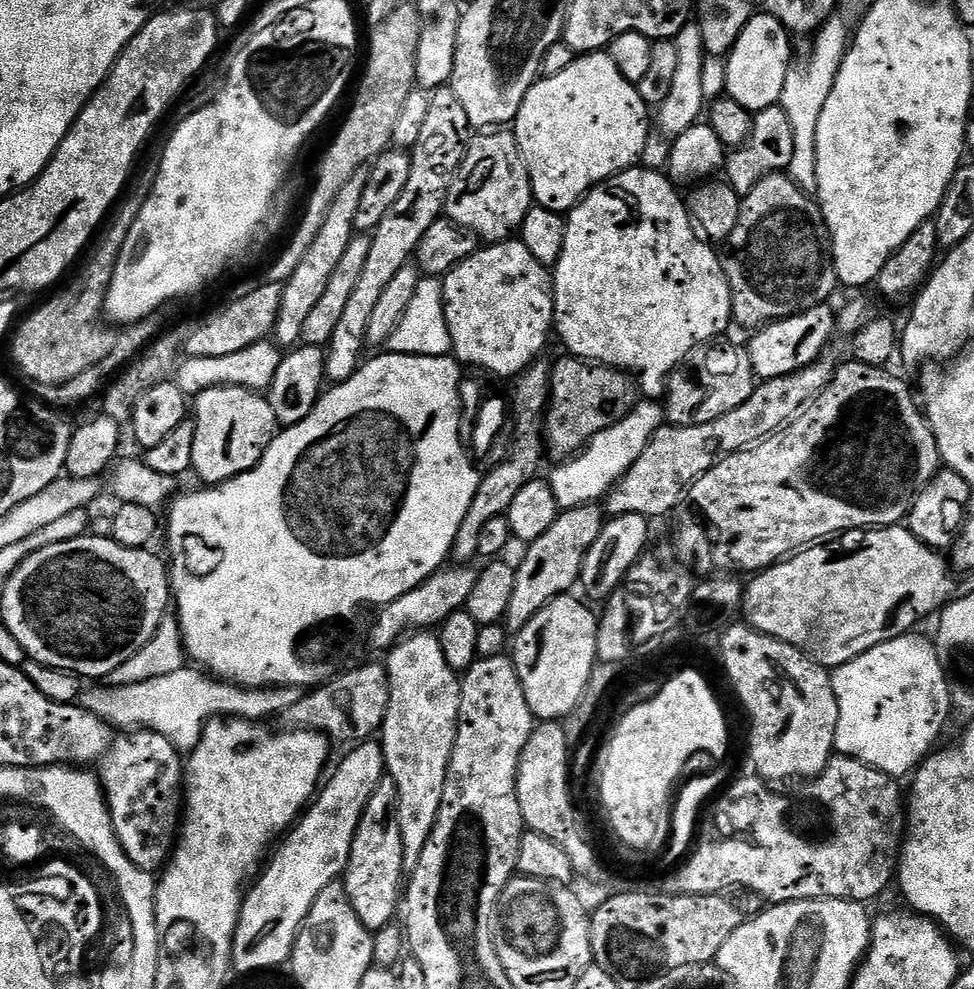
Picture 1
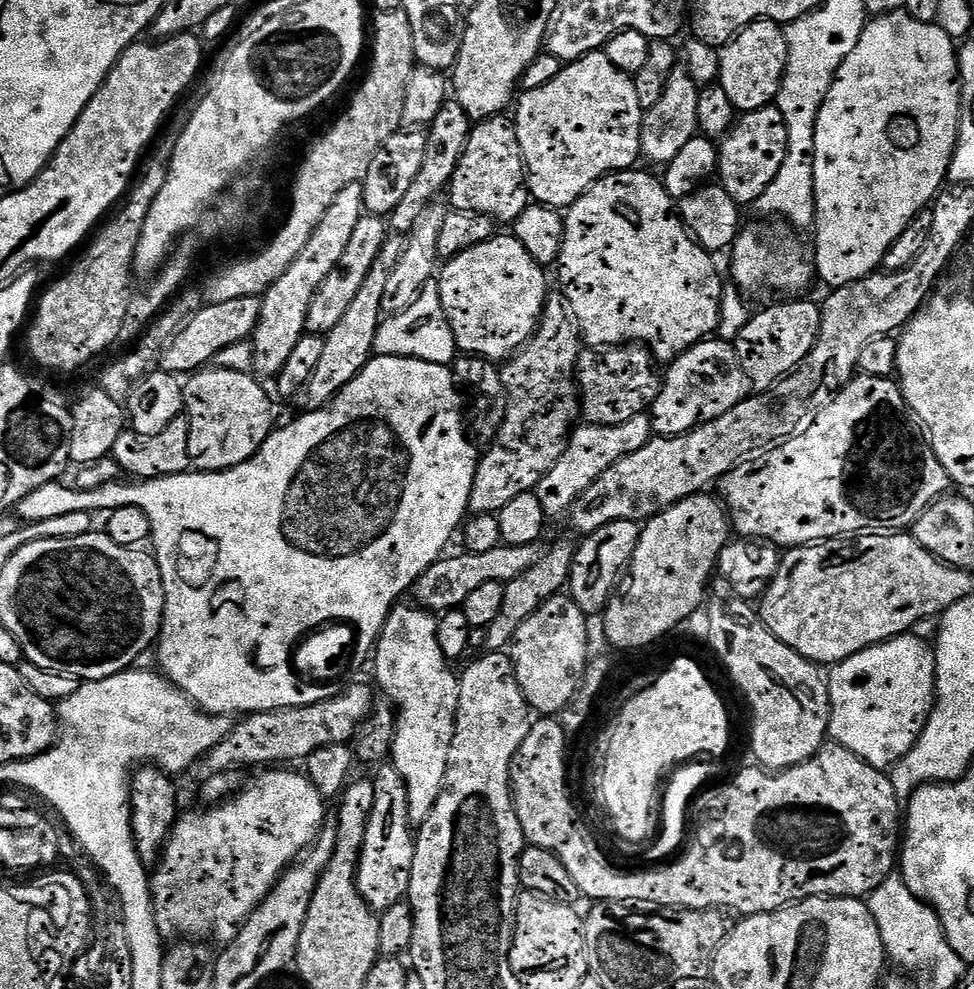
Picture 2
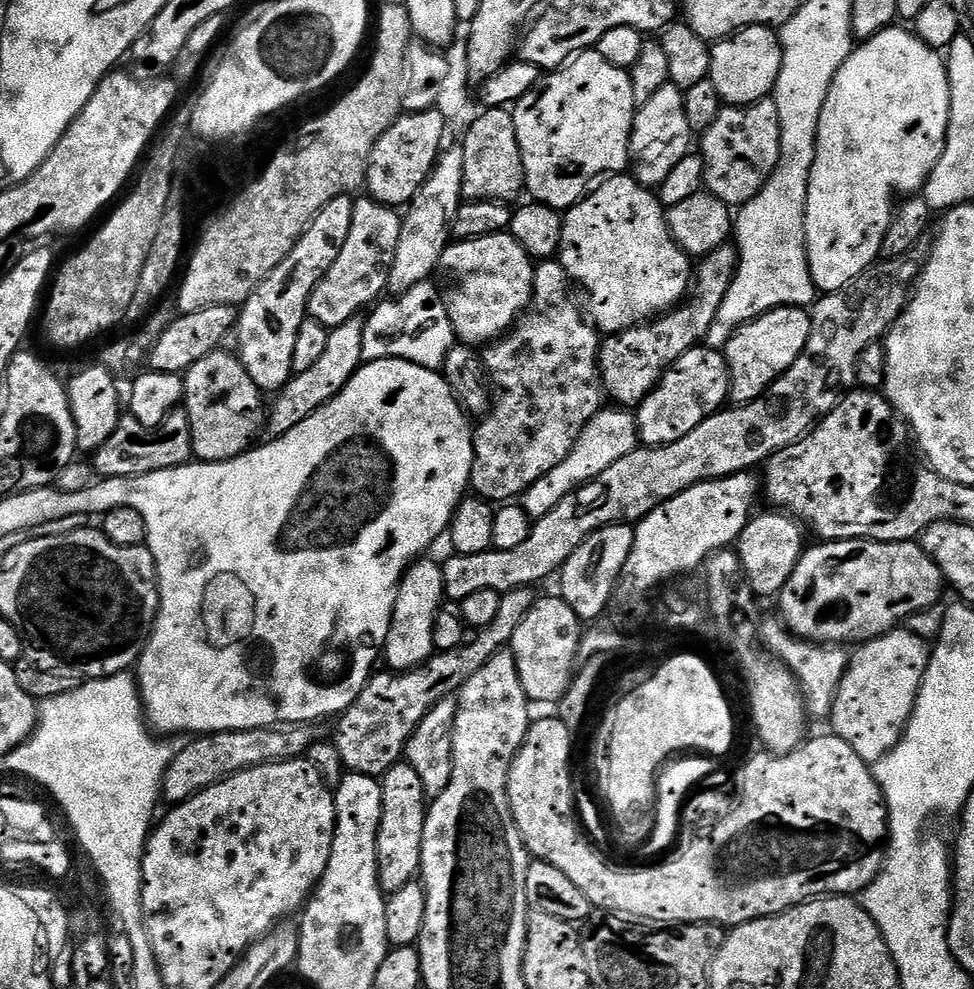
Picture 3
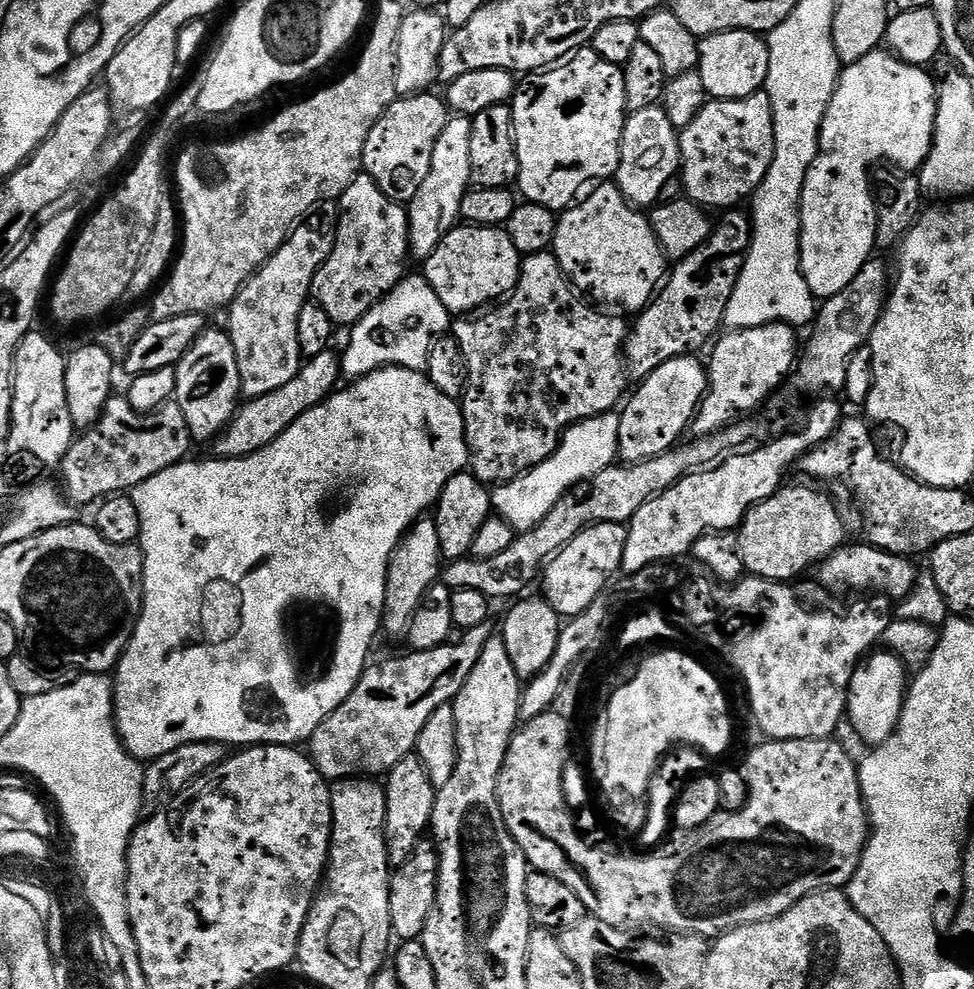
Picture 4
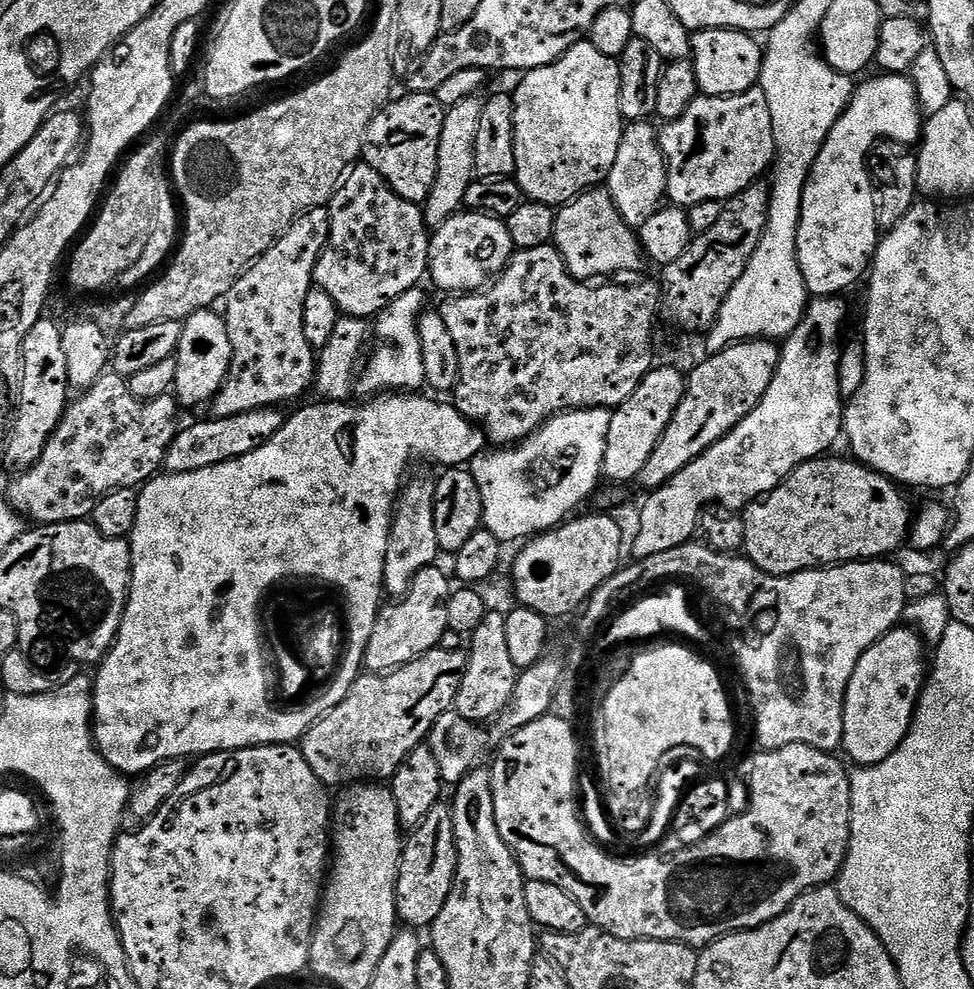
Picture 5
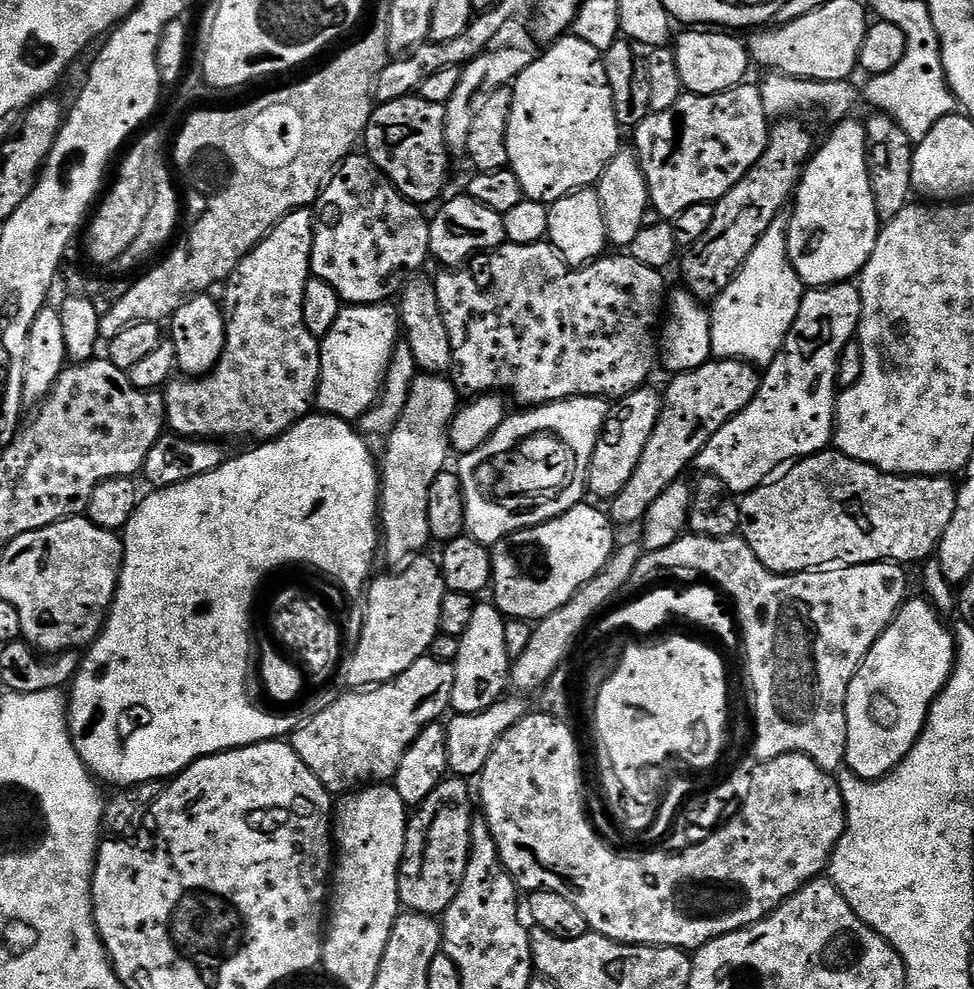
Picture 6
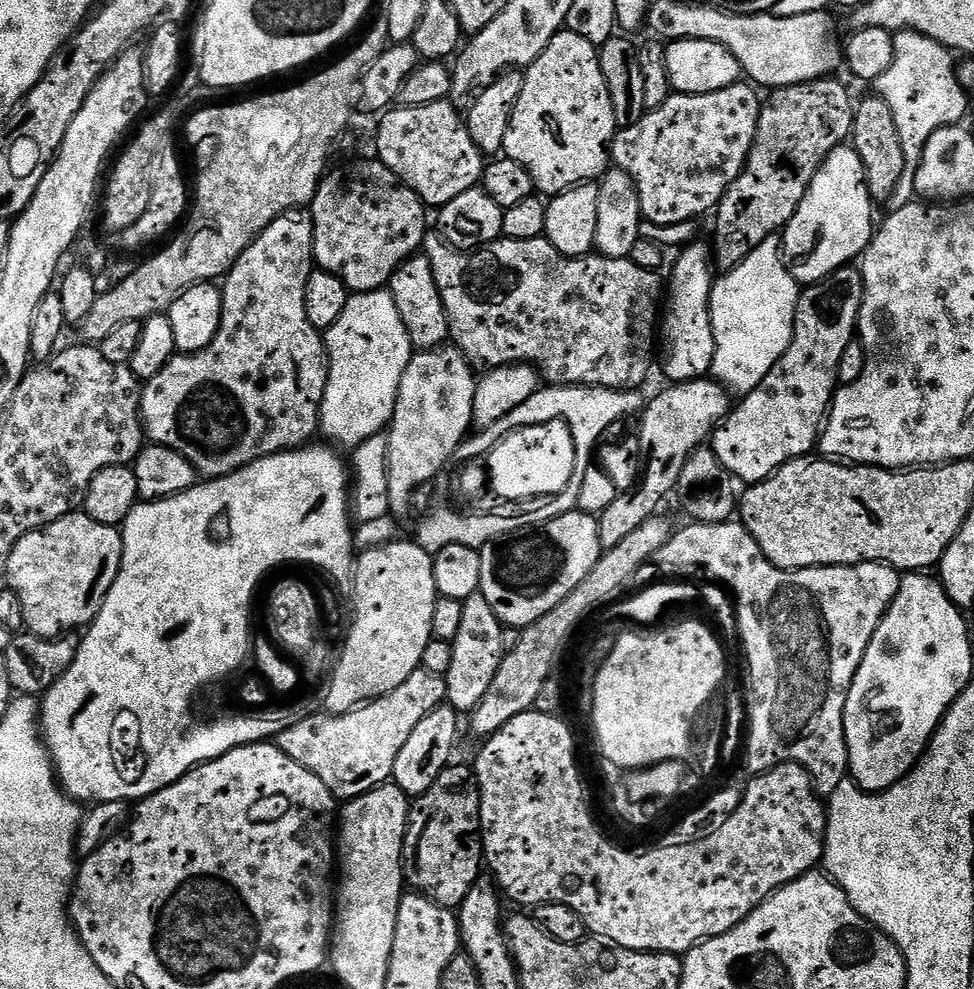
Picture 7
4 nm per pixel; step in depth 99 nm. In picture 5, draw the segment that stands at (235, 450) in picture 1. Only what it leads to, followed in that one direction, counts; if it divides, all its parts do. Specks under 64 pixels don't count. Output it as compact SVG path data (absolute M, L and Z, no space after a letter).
M203 308L183 321L182 338L176 347L176 383L174 395L185 409L196 408L199 404L207 405L218 394L218 390L226 382L232 347L230 334L223 315L212 308Z

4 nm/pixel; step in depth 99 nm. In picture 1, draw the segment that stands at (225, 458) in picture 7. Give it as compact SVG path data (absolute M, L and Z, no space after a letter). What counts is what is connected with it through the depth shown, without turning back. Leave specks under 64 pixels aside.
M361 170L354 174L354 178L350 178L350 182L346 182L346 186L342 186L338 198L334 198L334 206L330 206L330 214L326 214L326 222L322 222L322 230L318 230L318 238L310 242L310 250L306 250L302 262L298 262L298 270L294 270L294 274L290 274L290 278L284 281L282 306L278 310L274 333L275 343L281 349L288 350L301 343L302 325L314 311L315 304L321 300L322 293L326 291L326 285L330 283L330 277L338 267L346 246L350 246L352 237L357 235L354 218L358 215L358 205L366 190L367 181L368 172Z

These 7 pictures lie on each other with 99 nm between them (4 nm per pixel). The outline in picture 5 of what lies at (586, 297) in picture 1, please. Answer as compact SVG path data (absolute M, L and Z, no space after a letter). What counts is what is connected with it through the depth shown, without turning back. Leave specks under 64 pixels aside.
M604 186L580 193L557 211L554 247L564 259L569 274L585 282L593 278L612 278L615 272L636 272L646 263L639 235L628 227L622 214L618 214Z

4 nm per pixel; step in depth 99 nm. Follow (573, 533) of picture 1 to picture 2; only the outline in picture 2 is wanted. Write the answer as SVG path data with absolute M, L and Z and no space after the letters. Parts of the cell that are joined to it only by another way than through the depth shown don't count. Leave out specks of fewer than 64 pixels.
M564 540L561 544L554 545L549 552L547 549L541 555L538 563L530 570L518 574L518 578L514 578L504 585L502 610L498 610L498 618L494 618L494 622L490 622L487 629L489 649L507 649L518 634L518 626L522 626L522 622L526 622L526 618L530 618L538 608L544 605L552 596L557 595L567 585L568 578L572 574L573 555L574 544Z

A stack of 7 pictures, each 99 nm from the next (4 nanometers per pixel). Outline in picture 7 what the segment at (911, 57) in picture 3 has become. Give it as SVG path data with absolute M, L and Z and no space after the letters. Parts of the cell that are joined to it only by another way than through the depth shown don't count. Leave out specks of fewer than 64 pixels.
M851 146L835 148L820 164L794 218L782 230L784 264L797 284L818 284L839 268L849 267L855 256L865 255L874 235L872 207L862 158Z

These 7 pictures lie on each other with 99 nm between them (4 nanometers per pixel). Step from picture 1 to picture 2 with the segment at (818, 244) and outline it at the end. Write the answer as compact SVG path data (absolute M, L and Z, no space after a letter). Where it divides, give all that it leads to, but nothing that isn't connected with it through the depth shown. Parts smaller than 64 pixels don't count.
M768 218L760 223L764 224L745 223L731 244L731 283L748 298L759 292L764 296L772 296L768 298L803 297L812 280L817 279L813 249L800 241L801 233L787 222Z

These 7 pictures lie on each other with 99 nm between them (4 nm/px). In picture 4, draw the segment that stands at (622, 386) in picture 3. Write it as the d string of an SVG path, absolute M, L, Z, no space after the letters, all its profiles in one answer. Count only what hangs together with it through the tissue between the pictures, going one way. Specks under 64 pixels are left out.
M744 210L725 211L720 225L718 222L713 227L704 244L675 261L676 269L667 273L652 303L639 313L640 321L631 327L626 341L626 360L634 372L636 367L637 377L654 374L662 362L699 353L699 348L707 349L724 328L726 306L730 294L734 294L734 286L738 286L752 244L752 221L747 211L740 211Z

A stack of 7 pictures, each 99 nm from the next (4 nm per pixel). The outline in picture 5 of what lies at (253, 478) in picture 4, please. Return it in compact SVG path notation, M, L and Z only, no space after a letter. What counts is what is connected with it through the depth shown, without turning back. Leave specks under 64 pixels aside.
M392 390L387 394L373 396L365 399L363 403L352 404L353 402L319 402L320 404L312 404L309 408L300 408L293 416L289 415L285 419L283 426L278 430L278 434L274 434L274 438L270 438L262 446L258 446L258 450L250 450L250 454L242 454L242 458L234 458L230 462L222 462L218 466L206 466L206 470L190 470L186 474L178 474L177 472L168 472L167 474L157 474L143 485L138 492L138 518L134 522L134 530L130 537L132 546L132 584L128 587L128 605L124 611L122 618L122 626L120 633L117 634L112 648L108 655L100 661L95 669L94 683L92 686L92 738L96 745L96 749L104 755L105 762L112 768L117 770L125 770L124 768L140 768L136 770L147 770L161 760L184 760L186 754L183 752L196 752L195 754L207 754L209 752L226 752L230 746L259 746L262 744L290 744L295 745L305 734L308 733L308 727L316 723L318 719L318 711L312 704L308 704L305 708L296 708L293 712L283 712L282 709L276 708L274 701L268 697L268 668L270 672L270 664L260 657L260 644L262 648L262 629L260 626L260 610L262 601L267 594L271 585L279 584L285 578L315 578L317 581L323 582L328 586L337 586L340 584L339 591L342 593L343 599L346 601L346 655L340 662L338 669L338 678L333 679L330 684L332 688L332 698L337 701L346 698L346 694L354 686L356 677L361 669L364 668L364 651L370 642L370 634L372 626L376 623L376 617L380 615L382 607L382 599L385 595L384 591L384 563L386 562L386 546L388 545L388 535L392 529L392 513L396 507L397 499L402 491L402 485L405 483L406 477L409 475L408 463L411 460L433 460L436 464L444 464L443 466L464 466L476 459L485 451L486 437L483 431L477 430L471 420L467 420L462 413L459 412L451 403L439 404L431 395L420 396L424 394L413 394L408 390Z

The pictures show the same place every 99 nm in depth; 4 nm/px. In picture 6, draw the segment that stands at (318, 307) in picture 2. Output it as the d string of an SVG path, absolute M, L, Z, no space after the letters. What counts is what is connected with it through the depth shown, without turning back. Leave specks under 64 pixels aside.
M367 154L347 156L336 167L335 172L332 173L332 177L328 179L328 183L324 185L324 189L320 191L319 200L314 205L316 233L314 234L314 246L312 247L311 275L322 282L330 282L330 286L334 286L334 290L340 296L341 301L348 306L353 304L382 304L391 301L403 289L404 285L419 273L416 271L427 260L430 260L430 220L427 215L424 217L424 212L425 209L421 205L415 204L413 200L408 200L397 190L394 182L390 182L390 178L386 178L386 174L382 174L382 170L378 170L376 163Z

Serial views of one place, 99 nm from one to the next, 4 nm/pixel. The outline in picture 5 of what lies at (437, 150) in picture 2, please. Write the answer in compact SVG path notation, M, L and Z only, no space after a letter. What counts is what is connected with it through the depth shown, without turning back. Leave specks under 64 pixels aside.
M279 407L259 408L246 414L234 414L230 418L212 416L208 420L200 420L197 424L181 427L174 442L170 442L170 450L166 450L164 468L168 472L186 474L190 470L206 470L206 466L218 466L222 462L230 462L234 458L242 458L242 454L250 454L250 450L258 450L283 426L285 413Z

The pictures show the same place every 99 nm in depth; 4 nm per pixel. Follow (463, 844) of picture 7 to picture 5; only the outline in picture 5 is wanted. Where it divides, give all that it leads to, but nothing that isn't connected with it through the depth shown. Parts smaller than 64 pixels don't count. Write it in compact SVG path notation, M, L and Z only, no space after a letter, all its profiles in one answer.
M444 802L435 804L420 825L411 829L409 836L412 837L403 841L400 869L396 875L396 918L409 929L428 930L438 914L442 914L442 906L446 906L446 898L450 898L458 870L451 807Z

